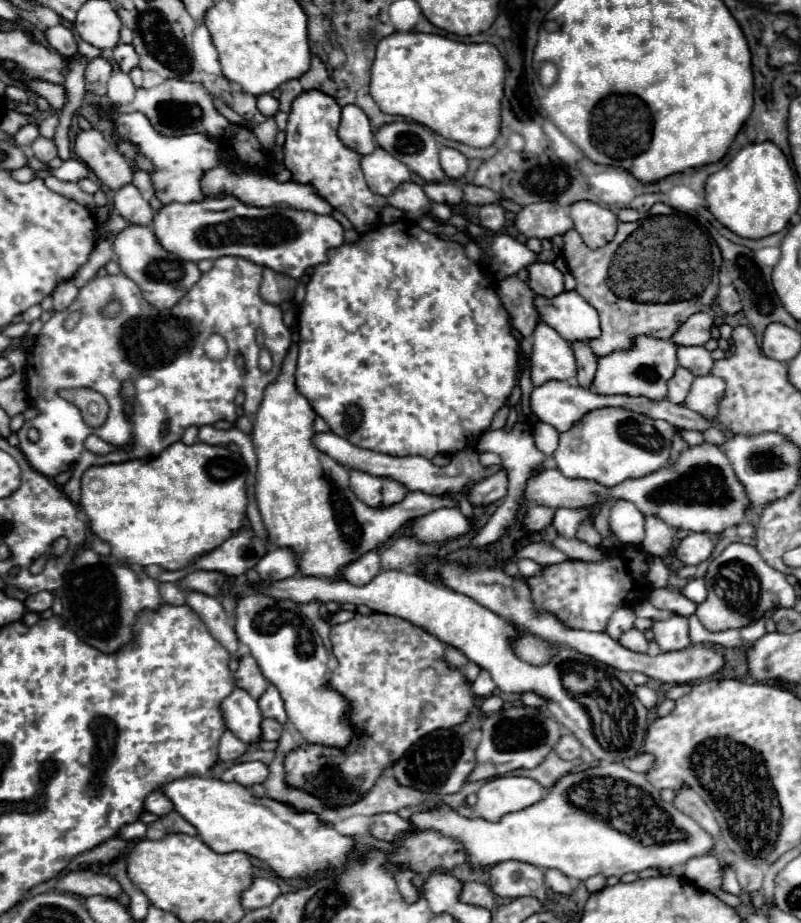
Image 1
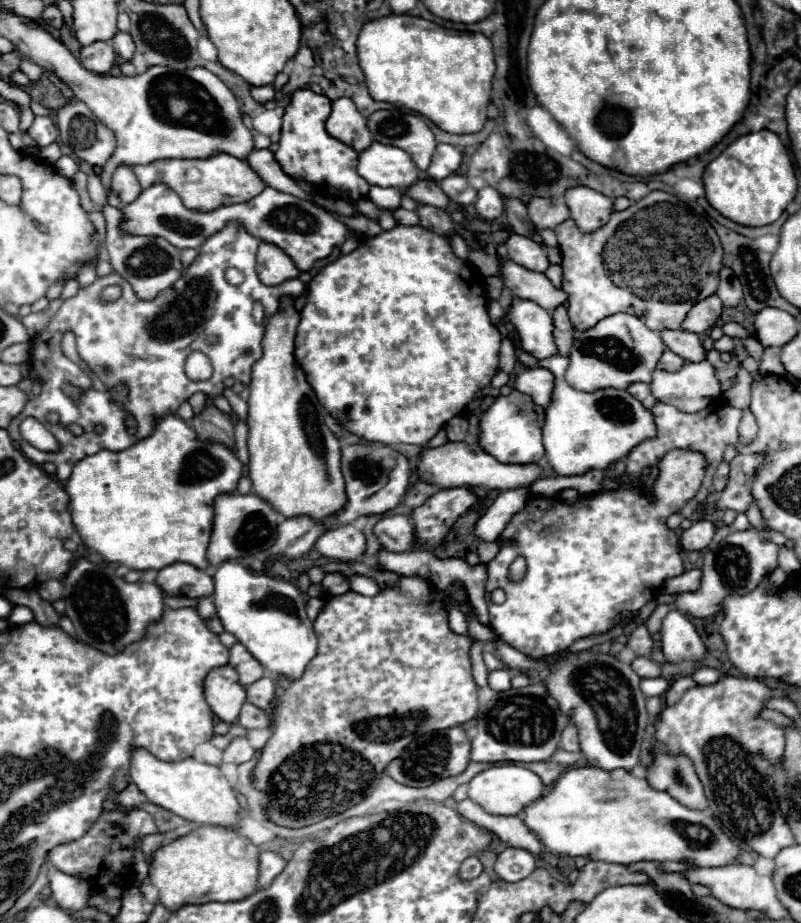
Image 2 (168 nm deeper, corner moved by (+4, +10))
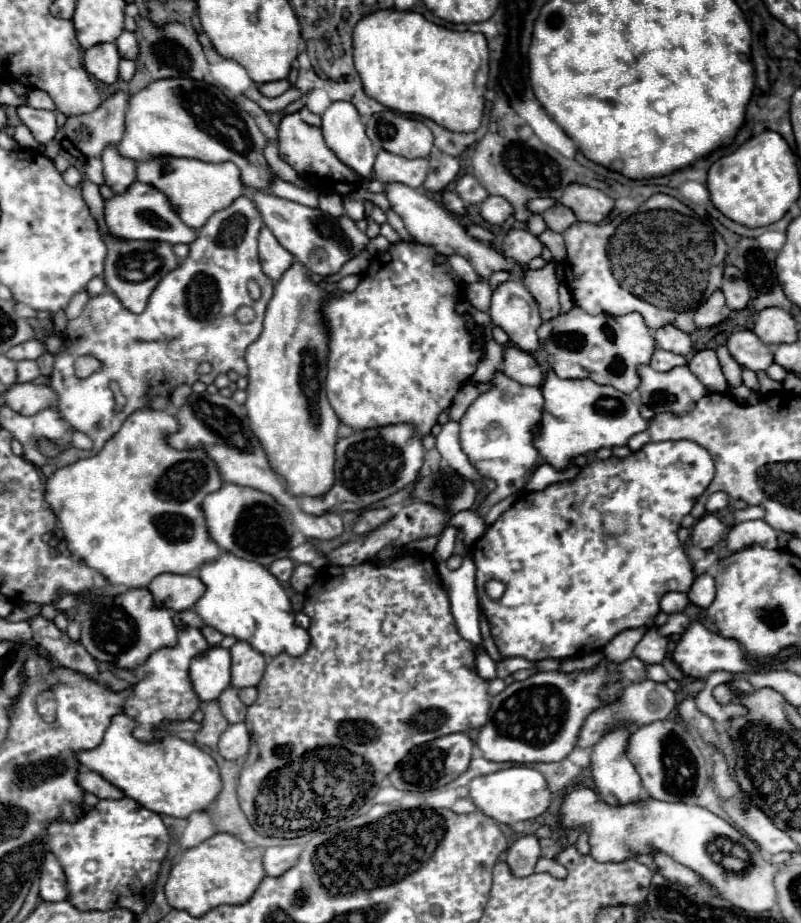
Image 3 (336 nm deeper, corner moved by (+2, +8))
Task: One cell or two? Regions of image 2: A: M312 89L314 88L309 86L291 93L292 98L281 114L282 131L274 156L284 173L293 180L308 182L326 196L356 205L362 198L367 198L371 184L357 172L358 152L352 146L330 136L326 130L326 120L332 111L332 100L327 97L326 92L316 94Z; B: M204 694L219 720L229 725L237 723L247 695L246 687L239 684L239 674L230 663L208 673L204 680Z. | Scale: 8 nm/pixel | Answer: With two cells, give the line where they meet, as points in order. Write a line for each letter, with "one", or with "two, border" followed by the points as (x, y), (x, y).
A: one
B: one

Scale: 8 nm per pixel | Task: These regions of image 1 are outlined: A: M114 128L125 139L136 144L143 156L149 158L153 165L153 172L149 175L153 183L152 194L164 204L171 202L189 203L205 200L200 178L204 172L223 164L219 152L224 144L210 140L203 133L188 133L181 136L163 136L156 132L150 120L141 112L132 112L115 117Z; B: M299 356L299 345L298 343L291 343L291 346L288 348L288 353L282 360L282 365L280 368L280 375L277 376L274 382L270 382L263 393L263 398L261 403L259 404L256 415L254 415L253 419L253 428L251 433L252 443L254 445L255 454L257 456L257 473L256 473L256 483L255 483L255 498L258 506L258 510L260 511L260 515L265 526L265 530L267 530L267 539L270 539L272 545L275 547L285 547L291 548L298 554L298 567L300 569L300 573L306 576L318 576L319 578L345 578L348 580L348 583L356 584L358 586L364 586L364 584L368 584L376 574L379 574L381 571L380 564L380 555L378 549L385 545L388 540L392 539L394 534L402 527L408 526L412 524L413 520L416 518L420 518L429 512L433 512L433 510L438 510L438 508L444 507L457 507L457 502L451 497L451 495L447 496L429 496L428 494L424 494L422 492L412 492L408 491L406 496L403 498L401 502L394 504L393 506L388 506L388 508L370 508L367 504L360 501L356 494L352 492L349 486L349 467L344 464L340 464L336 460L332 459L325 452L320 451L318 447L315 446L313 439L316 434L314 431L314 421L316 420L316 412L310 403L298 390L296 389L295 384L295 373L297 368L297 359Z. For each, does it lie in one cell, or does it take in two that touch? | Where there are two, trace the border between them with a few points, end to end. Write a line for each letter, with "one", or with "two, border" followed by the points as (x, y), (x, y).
A: one
B: two, border (377, 550), (374, 548), (366, 551), (358, 558), (348, 562), (339, 571), (340, 575)

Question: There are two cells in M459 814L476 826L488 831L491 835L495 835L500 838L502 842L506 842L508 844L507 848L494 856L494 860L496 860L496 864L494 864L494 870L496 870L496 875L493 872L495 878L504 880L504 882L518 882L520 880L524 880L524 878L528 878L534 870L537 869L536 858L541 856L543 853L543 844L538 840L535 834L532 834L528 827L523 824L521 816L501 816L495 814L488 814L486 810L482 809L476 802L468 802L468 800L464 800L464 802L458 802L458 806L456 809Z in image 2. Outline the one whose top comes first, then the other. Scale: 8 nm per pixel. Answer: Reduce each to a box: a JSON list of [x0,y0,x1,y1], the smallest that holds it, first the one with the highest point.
[[456,802,543,858],[493,847,537,882]]

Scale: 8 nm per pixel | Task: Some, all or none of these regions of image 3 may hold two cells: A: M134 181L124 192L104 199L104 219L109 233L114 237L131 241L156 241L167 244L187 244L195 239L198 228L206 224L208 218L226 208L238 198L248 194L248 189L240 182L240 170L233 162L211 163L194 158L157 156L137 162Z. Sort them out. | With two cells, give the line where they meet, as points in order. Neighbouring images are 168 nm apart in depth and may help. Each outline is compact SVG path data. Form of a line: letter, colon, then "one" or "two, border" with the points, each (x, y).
A: two, border (136, 181), (153, 185), (169, 201), (179, 219), (196, 231)

